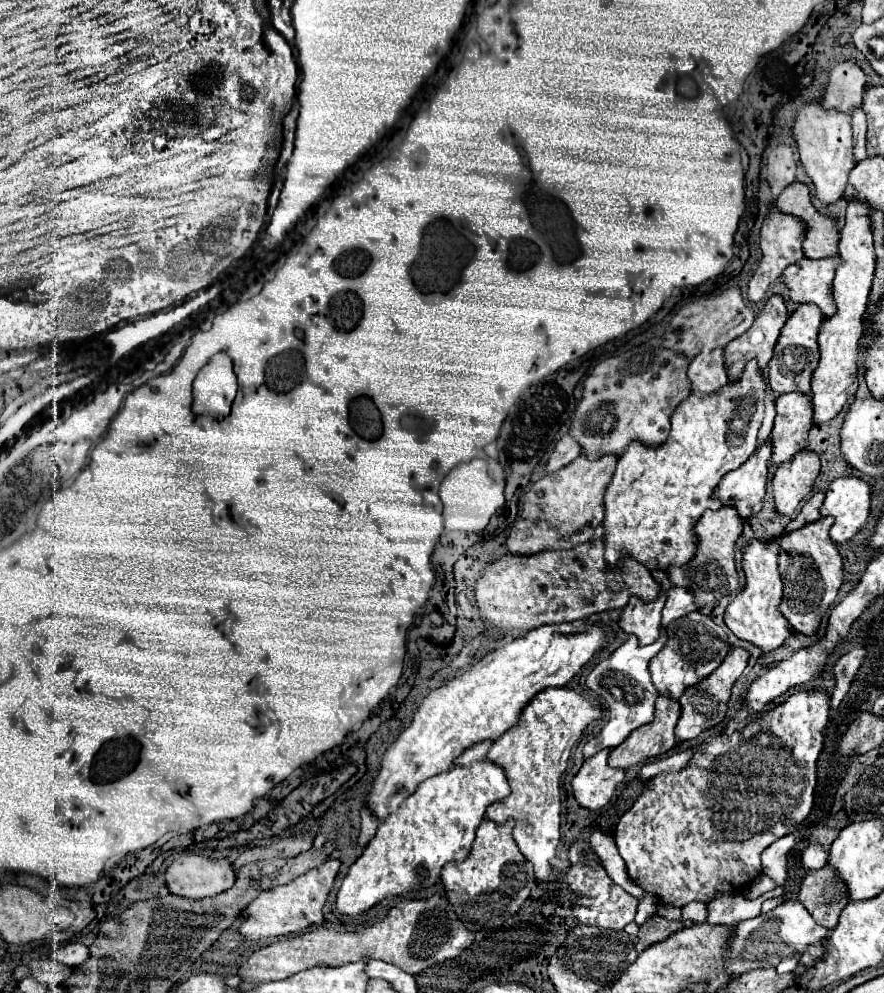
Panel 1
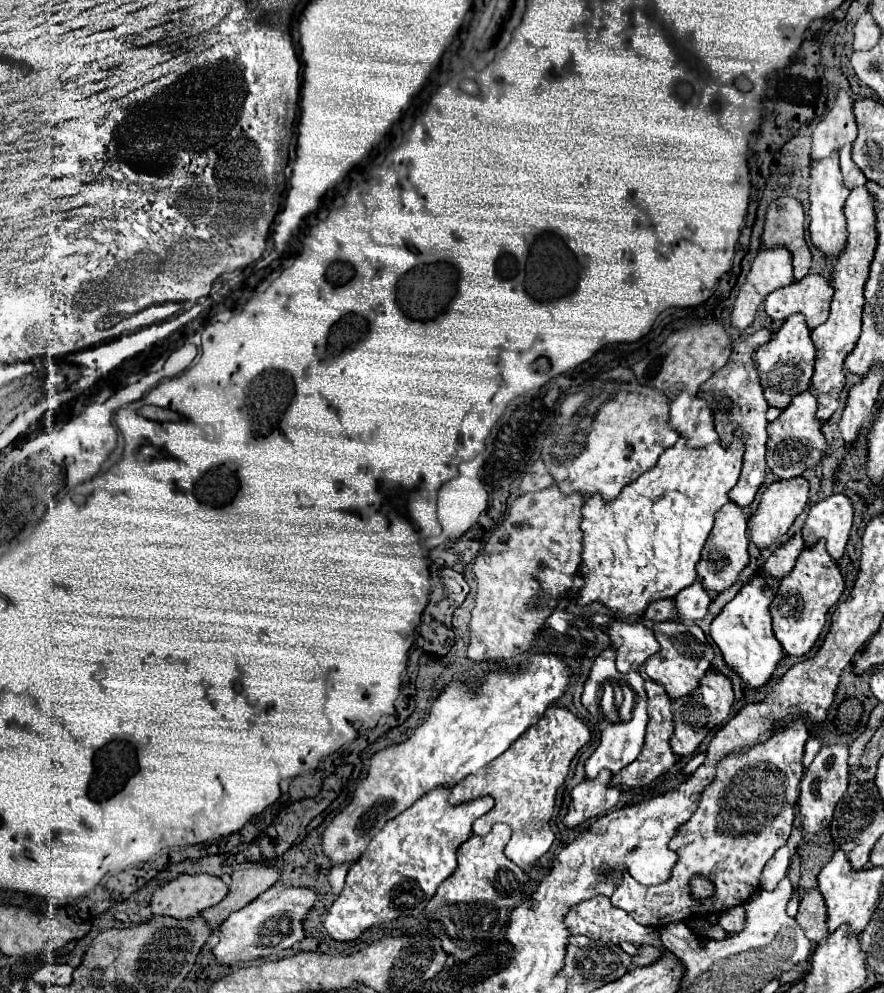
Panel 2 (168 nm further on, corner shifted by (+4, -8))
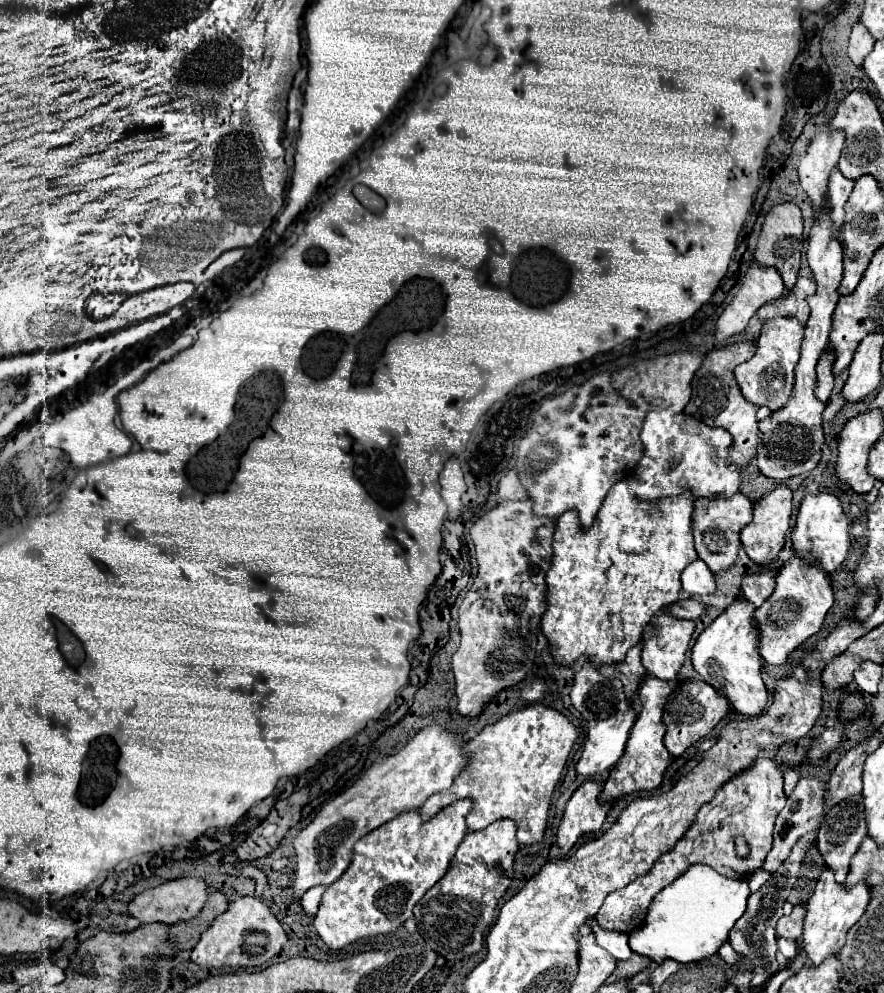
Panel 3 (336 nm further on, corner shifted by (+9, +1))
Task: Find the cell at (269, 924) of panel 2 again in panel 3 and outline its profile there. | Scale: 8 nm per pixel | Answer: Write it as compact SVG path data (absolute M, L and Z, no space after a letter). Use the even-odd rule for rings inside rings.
M244 896L230 902L228 910L220 914L212 926L202 934L200 942L192 948L190 960L200 966L234 966L234 968L258 968L268 964L286 944L288 936L280 924L280 920L272 914L272 900Z

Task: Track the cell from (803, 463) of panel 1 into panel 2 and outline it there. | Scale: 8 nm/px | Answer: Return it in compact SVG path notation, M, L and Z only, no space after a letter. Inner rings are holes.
M795 477L791 481L775 481L765 489L761 495L761 503L755 511L755 515L749 519L749 541L755 543L757 547L769 547L777 537L785 535L797 515L803 511L807 503L807 493L809 493L809 483L803 477Z

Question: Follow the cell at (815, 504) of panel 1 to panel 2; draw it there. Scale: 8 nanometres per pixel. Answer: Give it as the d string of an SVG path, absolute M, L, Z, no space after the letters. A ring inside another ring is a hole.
M795 533L793 539L789 543L785 543L783 547L779 547L769 561L763 565L761 573L767 579L767 585L773 587L773 583L781 583L783 577L787 577L787 573L791 573L791 569L795 567L795 561L799 557L799 553L803 551L803 537L801 533Z

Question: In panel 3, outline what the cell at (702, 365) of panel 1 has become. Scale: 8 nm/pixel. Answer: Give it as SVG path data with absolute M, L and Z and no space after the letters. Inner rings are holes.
M666 410L648 412L642 428L644 458L634 468L634 492L642 500L654 500L658 496L674 494L682 488L690 488L696 498L702 496L734 496L742 482L740 468L726 460L730 434L724 428L710 428L698 418L680 412L670 414Z

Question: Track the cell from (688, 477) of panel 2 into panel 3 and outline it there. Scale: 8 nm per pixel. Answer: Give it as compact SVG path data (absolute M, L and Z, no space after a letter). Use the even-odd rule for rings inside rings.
M632 476L618 480L590 528L580 524L578 512L568 510L556 522L554 534L554 558L548 572L548 610L542 616L542 632L548 636L558 664L572 664L578 656L588 656L594 664L610 664L624 660L626 652L640 642L644 626L654 612L666 608L666 604L678 600L680 574L698 556L692 538L692 512L694 494L684 490L676 496L664 496L648 500L650 508L642 508L642 500L630 490Z

